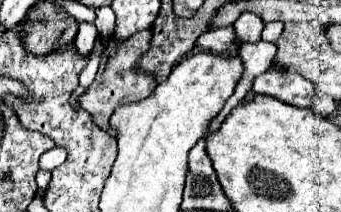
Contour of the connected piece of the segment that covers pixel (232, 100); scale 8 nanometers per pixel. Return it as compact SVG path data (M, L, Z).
M256 42L256 44L246 44L240 48L240 58L244 60L246 70L242 74L242 80L236 86L236 92L232 94L222 110L212 120L209 127L210 132L216 132L226 118L226 114L229 114L232 108L244 101L246 94L252 90L254 76L258 76L260 72L266 72L266 68L270 68L274 56L276 56L276 44L274 42Z

